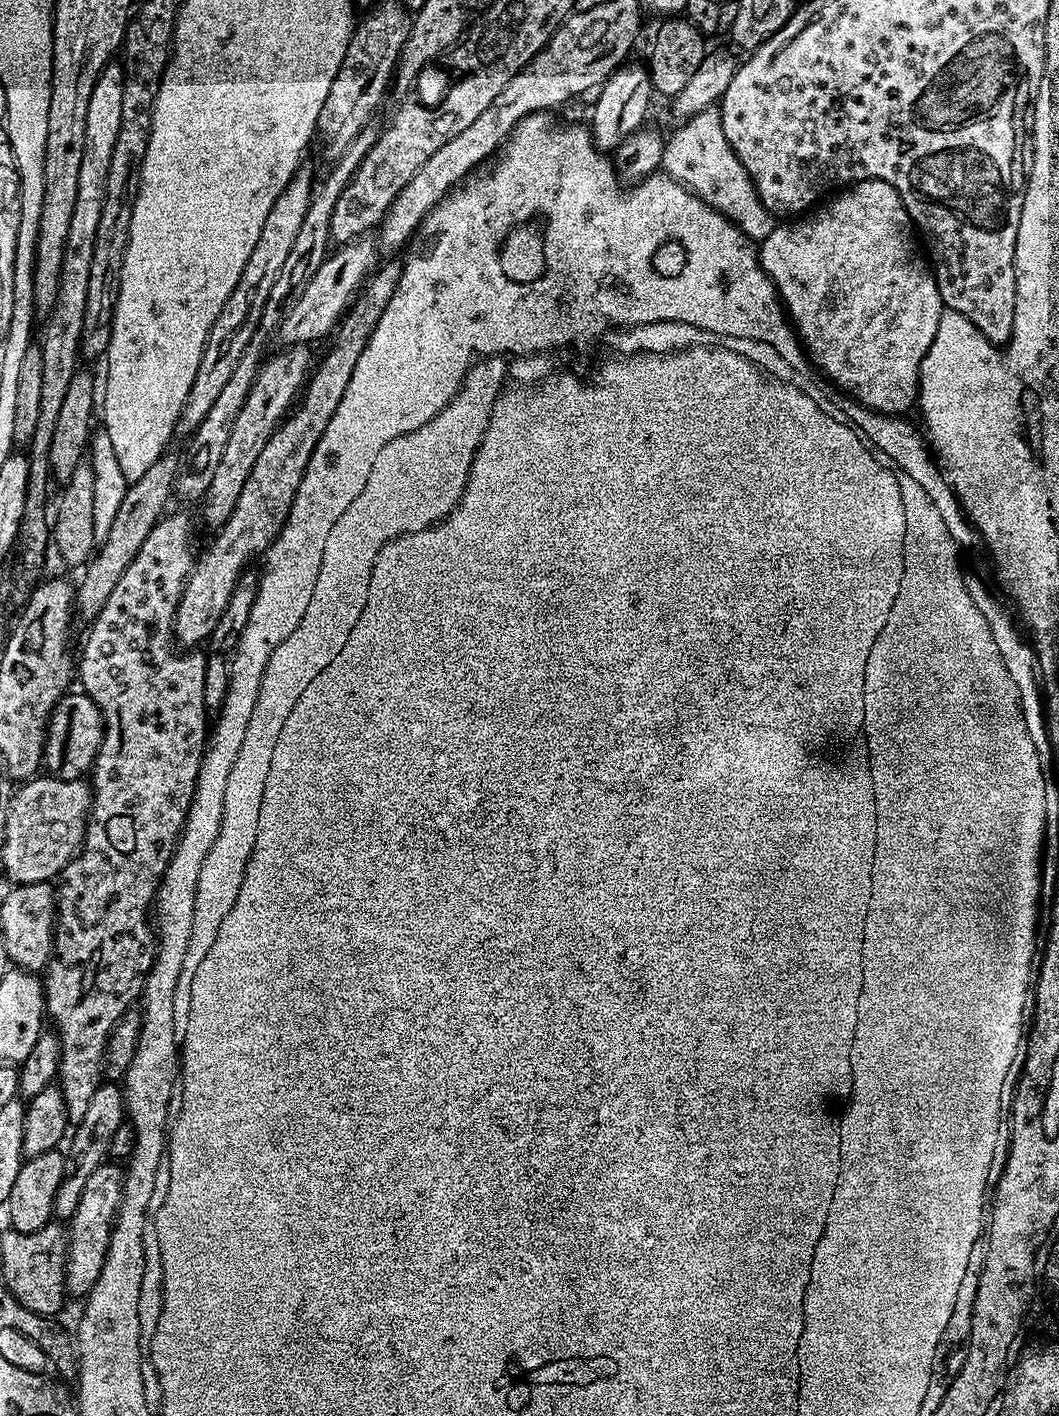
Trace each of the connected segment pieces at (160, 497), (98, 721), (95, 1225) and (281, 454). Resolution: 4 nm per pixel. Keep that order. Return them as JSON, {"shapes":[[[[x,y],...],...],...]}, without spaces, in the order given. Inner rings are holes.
{"shapes":[[[[165,454],[142,474],[142,478],[131,481],[126,490],[126,498],[122,498],[122,503],[118,505],[118,515],[114,518],[114,523],[110,525],[110,534],[106,534],[104,540],[99,541],[94,555],[89,559],[83,569],[84,577],[74,588],[74,608],[87,618],[95,618],[106,606],[106,598],[110,598],[110,590],[118,586],[118,578],[126,574],[126,566],[134,562],[138,550],[142,550],[142,542],[146,542],[146,534],[154,530],[154,526],[165,515],[164,507],[168,504],[168,499],[173,499],[174,478],[178,467],[177,457]]],[[[82,690],[61,695],[48,719],[48,733],[44,735],[42,764],[47,775],[57,776],[59,780],[81,779],[95,762],[103,737],[104,719],[94,701]]],[[[105,1162],[90,1174],[90,1179],[82,1189],[82,1198],[74,1209],[74,1214],[66,1221],[68,1237],[68,1257],[64,1263],[64,1291],[77,1302],[83,1301],[94,1290],[94,1282],[98,1282],[98,1274],[102,1274],[102,1266],[106,1262],[106,1254],[110,1246],[112,1223],[116,1221],[116,1211],[122,1198],[124,1185],[124,1168],[116,1162]]],[[[396,258],[383,262],[384,265],[381,263],[365,279],[356,299],[336,325],[336,331],[330,337],[332,345],[321,360],[319,357],[298,403],[280,421],[262,454],[258,454],[258,462],[254,462],[254,470],[250,470],[250,478],[246,478],[246,486],[242,486],[234,514],[230,514],[226,523],[213,535],[216,537],[209,542],[208,549],[195,557],[172,623],[172,635],[177,645],[192,650],[211,637],[214,626],[218,626],[218,618],[222,618],[222,610],[226,610],[226,602],[230,602],[230,594],[234,594],[238,578],[251,565],[248,563],[255,556],[256,559],[263,557],[278,538],[290,514],[290,506],[294,506],[294,494],[298,494],[306,466],[310,466],[310,454],[314,454],[318,438],[322,438],[334,410],[338,410],[338,402],[342,402],[342,394],[346,394],[346,386],[350,384],[350,374],[354,374],[354,366],[358,364],[370,334],[374,334],[378,318],[382,318],[382,310],[390,306],[390,298],[394,298],[394,290],[398,290],[403,263]]]]}

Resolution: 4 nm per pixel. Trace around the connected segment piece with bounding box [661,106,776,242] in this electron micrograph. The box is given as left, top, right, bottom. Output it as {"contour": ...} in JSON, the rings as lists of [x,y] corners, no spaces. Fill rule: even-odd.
{"contour":[[[714,106],[706,108],[691,119],[683,121],[677,128],[679,129],[672,136],[670,134],[664,144],[661,164],[663,173],[691,189],[700,200],[722,213],[739,228],[749,241],[759,242],[768,238],[776,225],[775,215],[768,211],[761,199],[758,198],[752,179],[738,160],[736,152],[726,141],[719,109]]]}

